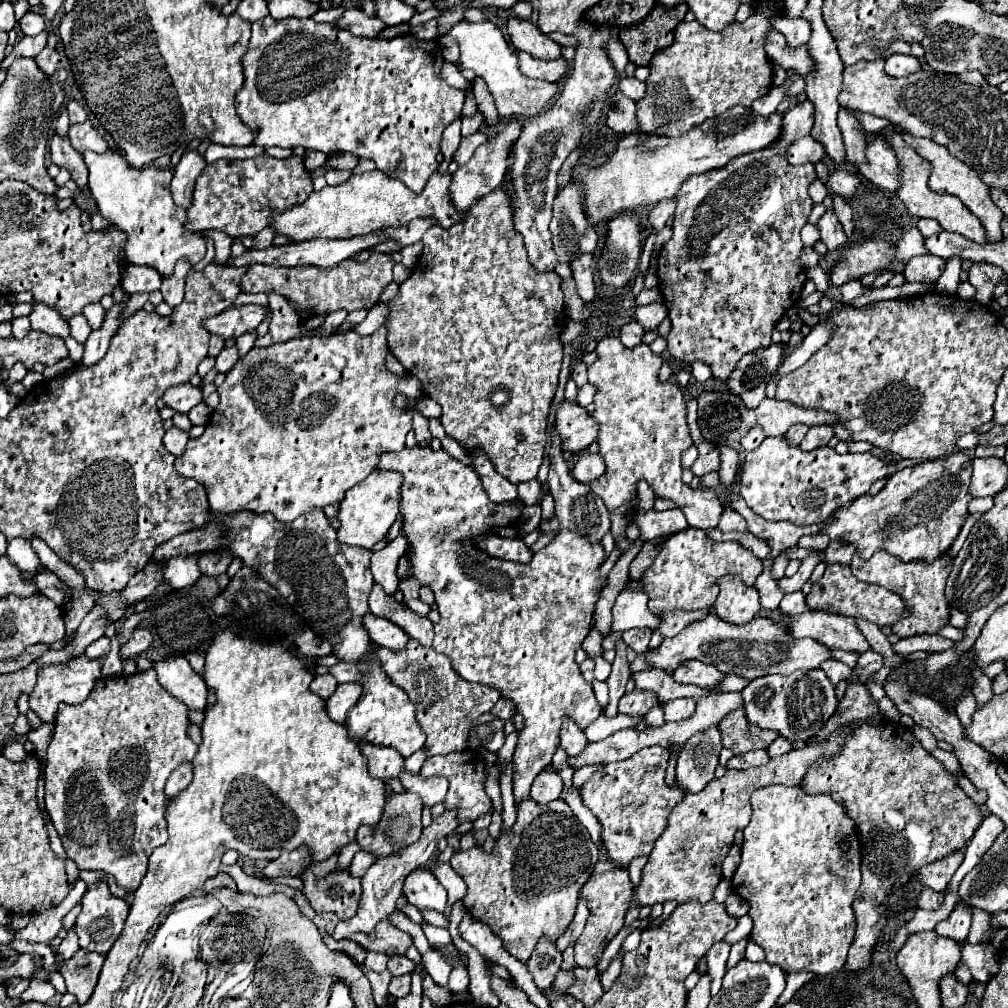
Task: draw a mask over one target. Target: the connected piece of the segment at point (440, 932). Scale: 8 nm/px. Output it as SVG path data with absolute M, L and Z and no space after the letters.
M422 924L422 930L424 930L432 950L436 950L442 958L446 958L452 964L452 968L466 968L464 960L458 956L458 950L454 948L452 938L450 938L446 928L436 928L436 926L430 926L430 924Z

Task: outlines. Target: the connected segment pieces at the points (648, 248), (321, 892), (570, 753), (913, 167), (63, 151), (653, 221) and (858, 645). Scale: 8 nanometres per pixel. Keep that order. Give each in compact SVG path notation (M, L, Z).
M652 232L652 236L648 236L646 238L643 251L640 257L640 263L638 266L639 273L645 273L650 266L650 257L652 253L652 244L654 244L654 232Z
M306 870L300 878L304 880L304 896L316 912L334 912L340 920L354 914L362 888L358 878L348 876L348 870L332 872L320 880L312 874L312 870Z
M566 722L566 726L562 726L562 738L560 740L562 740L562 748L564 748L568 758L578 758L588 744L584 732L578 730L578 726L574 722Z
M888 124L886 128L880 130L880 134L886 134L884 140L886 144L894 150L896 158L898 158L898 198L904 202L904 206L908 208L908 212L916 218L934 218L940 222L940 226L944 230L950 232L958 232L974 242L986 242L984 238L984 230L978 222L978 218L974 218L974 214L970 214L970 210L966 210L966 206L948 194L938 194L934 190L930 190L928 186L928 178L930 178L930 162L924 162L924 158L920 158L914 150L910 150L910 146L906 146L902 134L896 130L894 124Z
M60 134L52 136L52 140L50 140L50 156L52 156L54 164L66 166L70 170L72 180L76 180L82 186L88 182L86 164L82 160L82 156L70 146L68 136L60 136Z
M658 202L658 206L654 206L650 212L648 212L648 222L654 230L660 230L664 228L668 216L674 214L674 208L676 208L676 202Z
M806 610L786 620L786 626L796 638L814 638L832 650L848 650L856 654L872 650L864 634L858 630L856 618L850 616Z

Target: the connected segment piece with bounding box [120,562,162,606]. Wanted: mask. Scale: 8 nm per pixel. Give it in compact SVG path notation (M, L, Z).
M148 562L146 570L138 572L134 578L130 578L126 588L120 590L120 594L128 606L138 604L140 600L144 600L146 596L150 596L156 590L156 586L162 582L160 566L162 566L160 562Z

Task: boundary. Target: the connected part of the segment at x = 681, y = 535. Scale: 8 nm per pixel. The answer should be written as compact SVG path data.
M686 528L662 540L660 554L644 570L640 582L648 594L648 610L652 614L674 610L706 610L718 596L718 580L724 576L740 576L744 584L754 586L764 564L752 550L738 542L714 542L698 528Z

